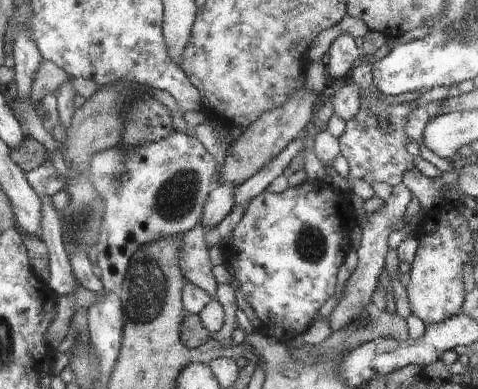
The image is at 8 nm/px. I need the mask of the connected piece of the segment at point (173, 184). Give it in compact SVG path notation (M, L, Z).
M172 129L170 133L164 139L155 142L146 142L138 147L128 147L123 149L118 146L114 149L103 151L102 153L94 154L90 158L87 170L85 171L85 177L93 183L93 190L101 197L103 201L103 218L101 223L101 229L97 236L97 242L91 248L91 254L93 258L98 262L98 270L100 270L100 283L102 289L109 291L110 293L118 294L120 286L124 283L125 273L127 272L129 261L131 257L138 252L138 250L146 244L146 242L155 242L157 239L161 239L166 236L177 236L188 233L201 218L203 214L203 207L207 200L208 194L211 192L212 187L217 183L212 182L213 175L218 168L213 156L211 156L199 142L198 139L192 138L190 134L182 132L182 130Z

